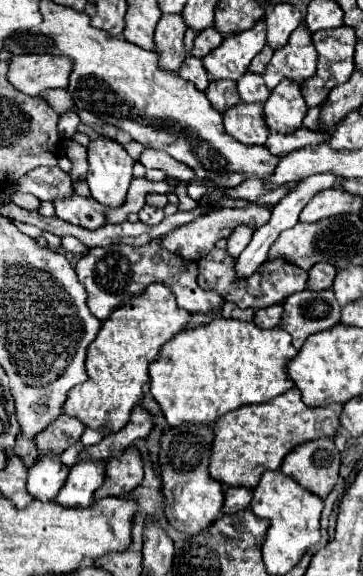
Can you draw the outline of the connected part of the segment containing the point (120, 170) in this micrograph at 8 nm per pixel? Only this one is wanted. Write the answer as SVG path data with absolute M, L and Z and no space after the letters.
M96 139L88 145L88 163L86 183L92 197L106 207L124 205L134 165L126 149L112 139Z

